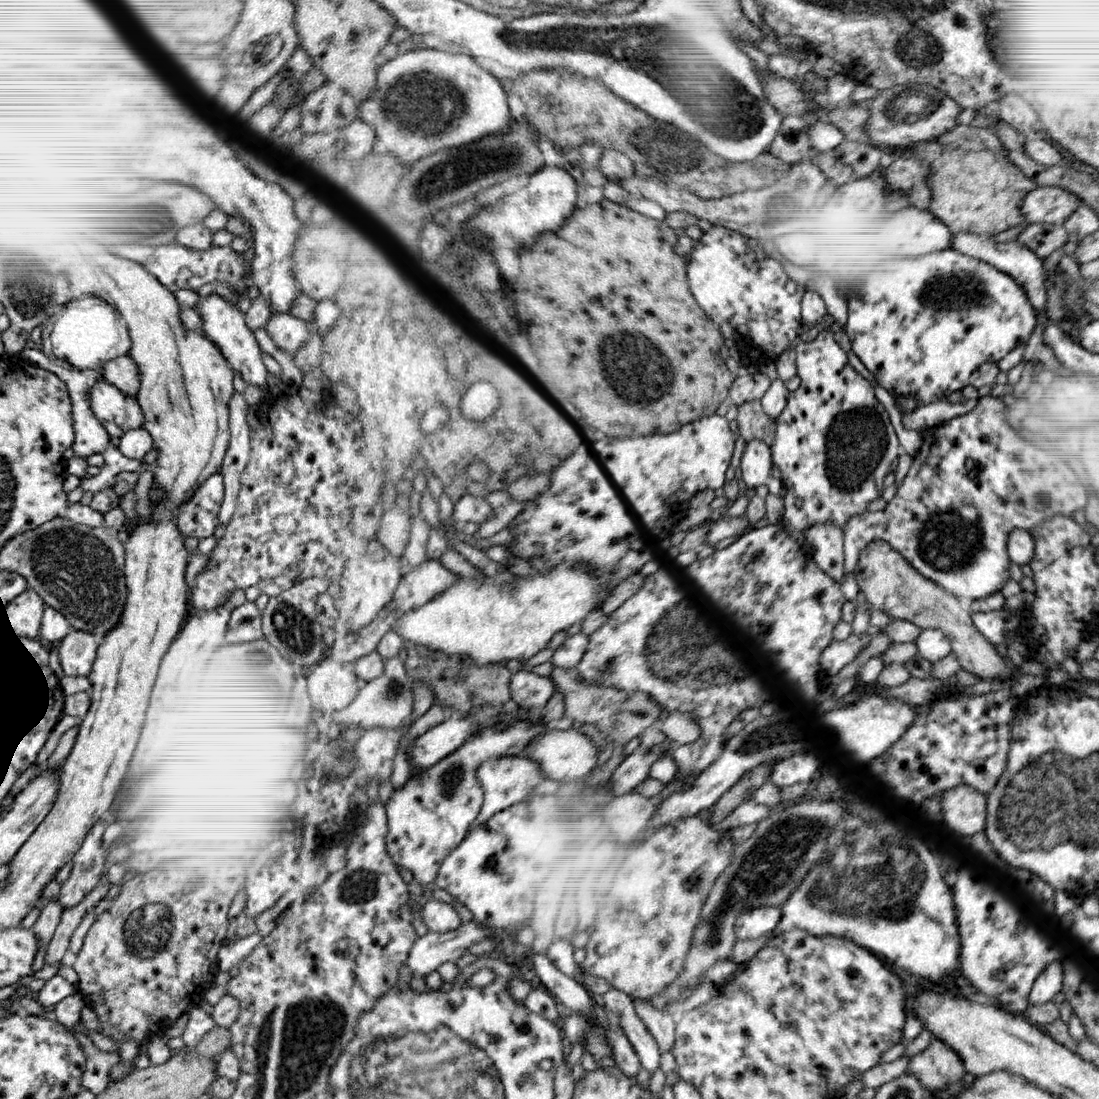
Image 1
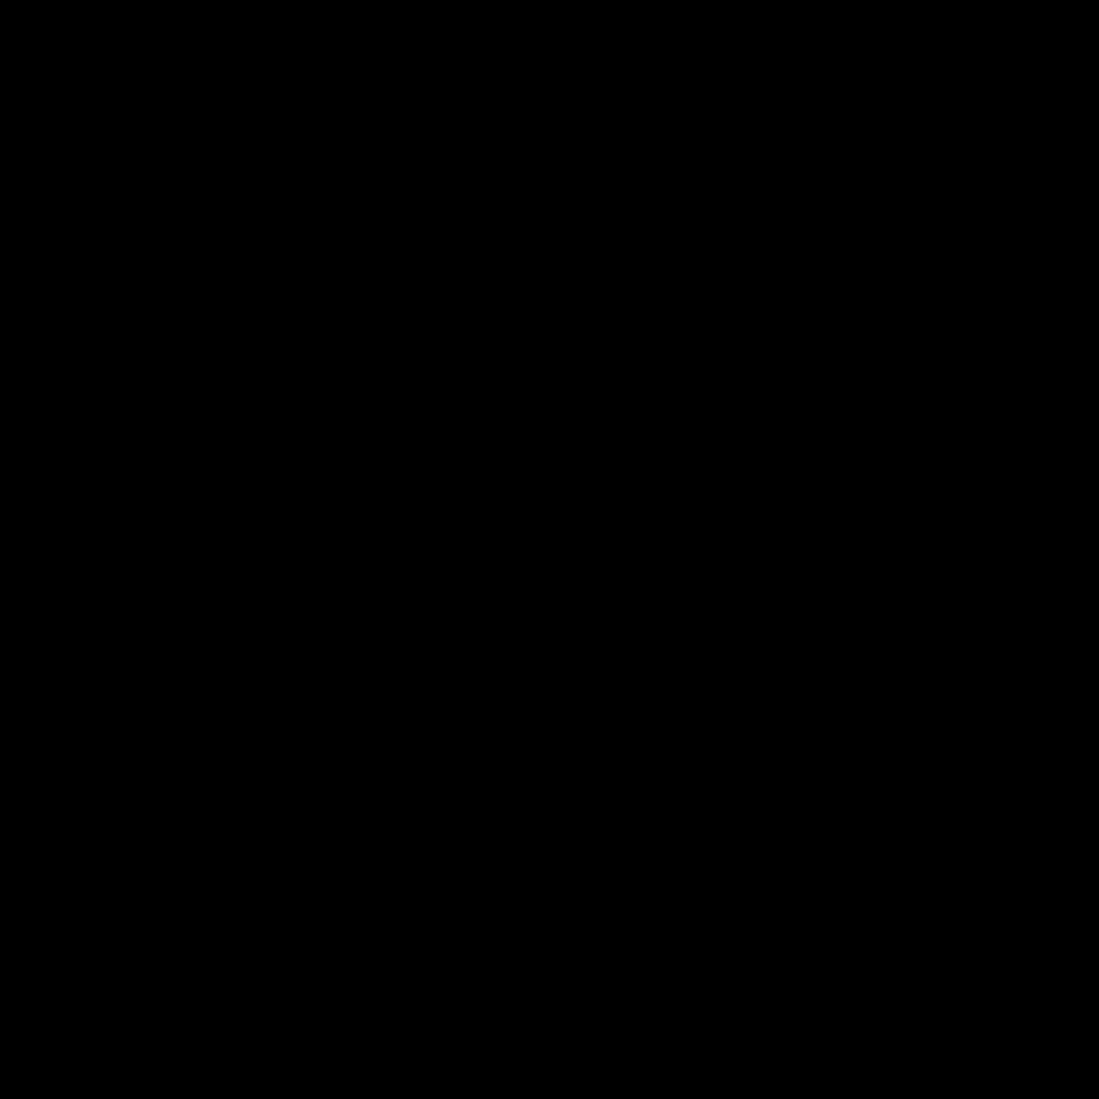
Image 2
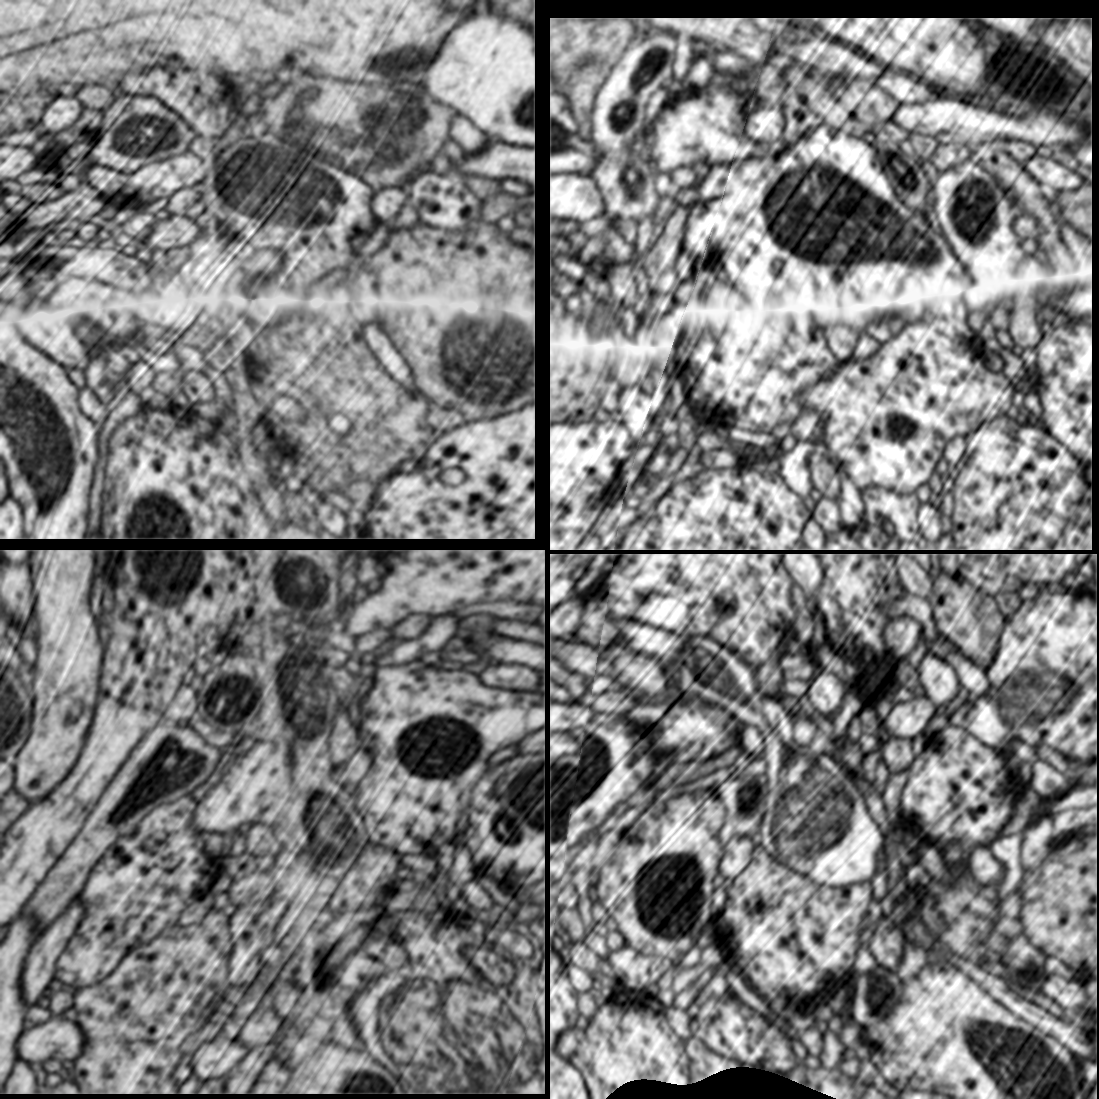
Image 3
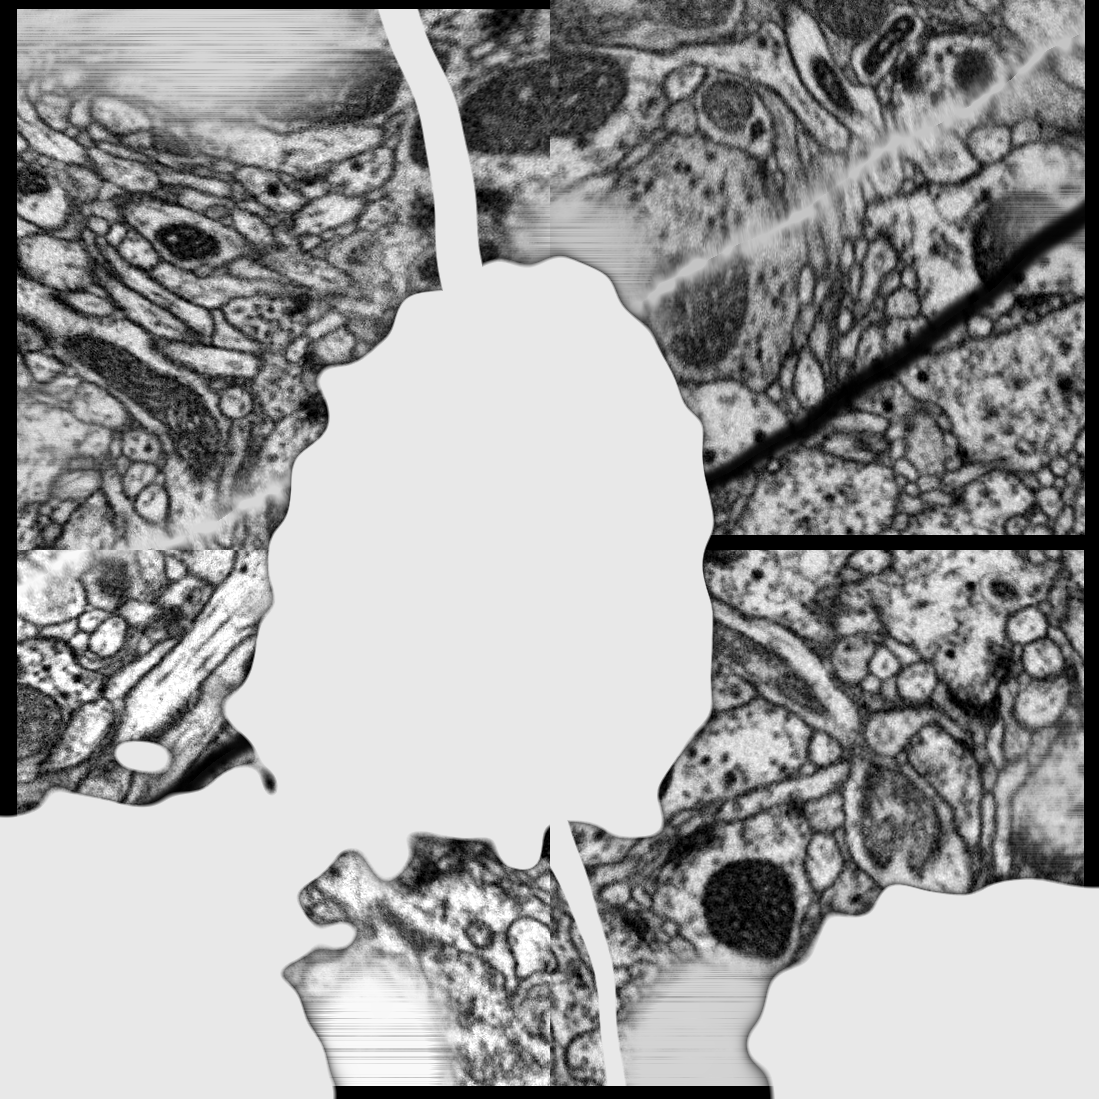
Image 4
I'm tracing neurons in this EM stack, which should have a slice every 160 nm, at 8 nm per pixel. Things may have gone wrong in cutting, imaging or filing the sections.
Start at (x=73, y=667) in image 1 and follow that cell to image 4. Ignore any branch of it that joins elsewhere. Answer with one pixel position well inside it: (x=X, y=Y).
(x=107, y=639)

